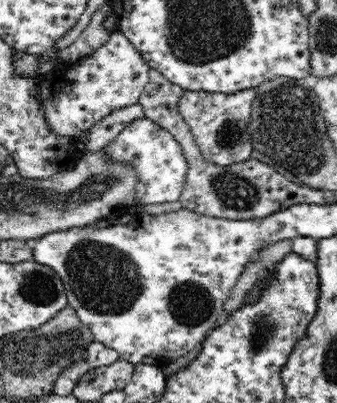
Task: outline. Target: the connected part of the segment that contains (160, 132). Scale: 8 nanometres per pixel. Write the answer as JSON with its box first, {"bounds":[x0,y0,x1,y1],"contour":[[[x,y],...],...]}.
{"bounds":[105,117,188,205],"contour":[[[146,117],[134,120],[124,127],[106,146],[105,153],[117,164],[127,164],[135,170],[135,200],[142,205],[164,204],[179,200],[185,185],[188,165],[179,142],[164,127]]]}

